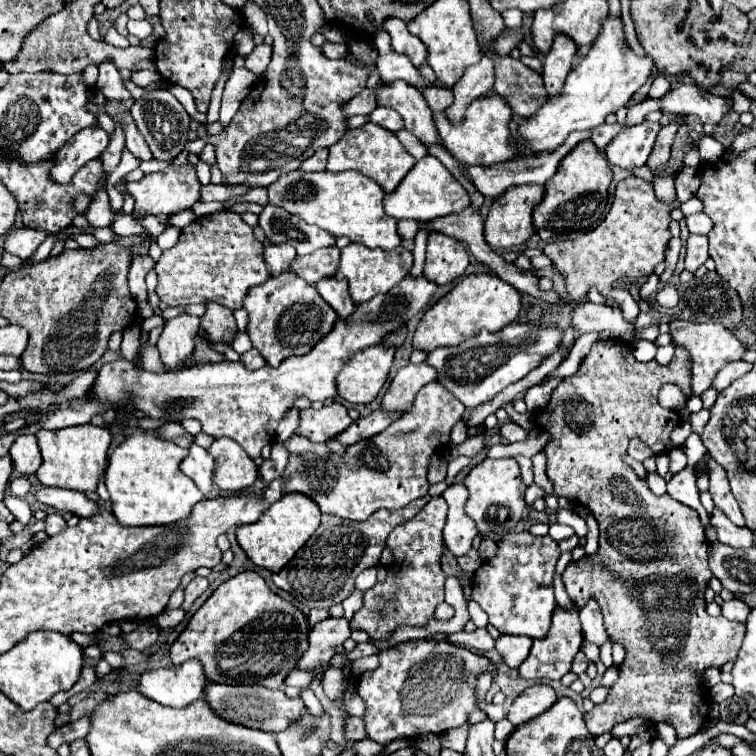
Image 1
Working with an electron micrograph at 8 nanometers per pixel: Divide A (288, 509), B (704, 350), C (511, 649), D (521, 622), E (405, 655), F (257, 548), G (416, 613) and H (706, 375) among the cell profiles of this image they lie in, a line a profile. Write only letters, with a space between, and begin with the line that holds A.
A F
B H
C
D
E
G

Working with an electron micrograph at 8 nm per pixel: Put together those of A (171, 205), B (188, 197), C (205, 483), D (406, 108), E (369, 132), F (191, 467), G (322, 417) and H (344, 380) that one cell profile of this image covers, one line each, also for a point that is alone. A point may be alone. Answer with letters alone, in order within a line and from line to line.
A B
C F
D
E
G
H

